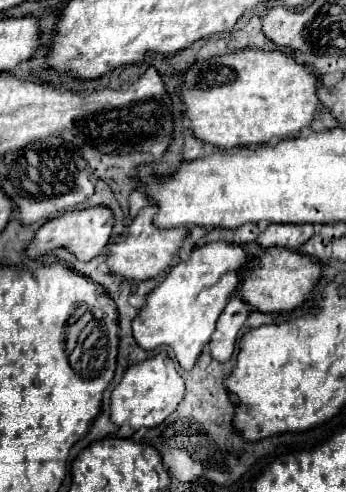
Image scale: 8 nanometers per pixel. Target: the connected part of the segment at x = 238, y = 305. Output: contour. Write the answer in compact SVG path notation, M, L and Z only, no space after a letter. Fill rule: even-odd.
M232 295L232 299L228 301L228 307L222 311L222 315L216 323L216 331L212 333L212 339L210 339L210 353L216 361L220 361L220 363L230 361L238 333L244 327L250 311L252 311L250 305L246 305L246 301L240 295Z

